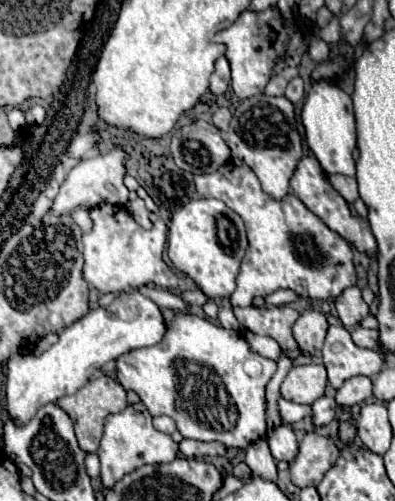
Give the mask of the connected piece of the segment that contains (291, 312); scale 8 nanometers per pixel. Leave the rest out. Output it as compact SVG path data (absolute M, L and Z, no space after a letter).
M234 307L234 315L242 327L256 335L266 335L278 341L282 349L298 349L292 337L292 325L300 313L292 307Z

